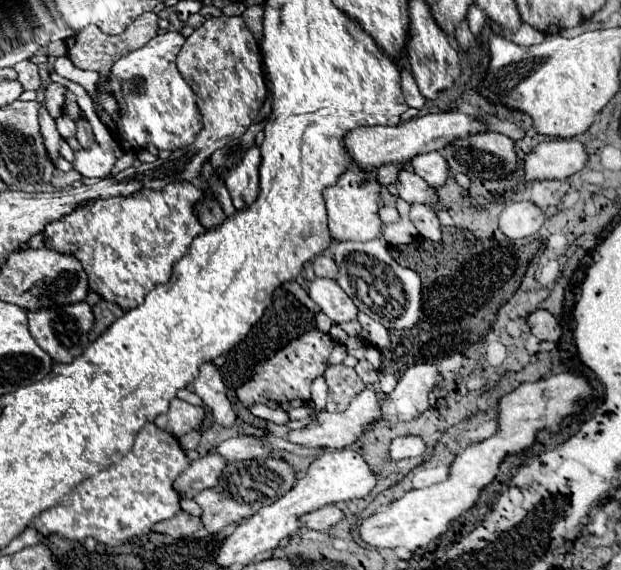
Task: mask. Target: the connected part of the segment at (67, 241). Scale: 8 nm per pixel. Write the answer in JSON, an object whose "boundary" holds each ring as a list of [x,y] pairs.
{"boundary":[[[170,183],[162,191],[136,191],[128,197],[98,199],[48,223],[44,245],[76,255],[88,273],[90,289],[128,311],[138,307],[156,285],[170,279],[170,267],[182,259],[192,239],[204,231],[192,209],[198,199],[202,199],[202,189],[192,183]]]}

